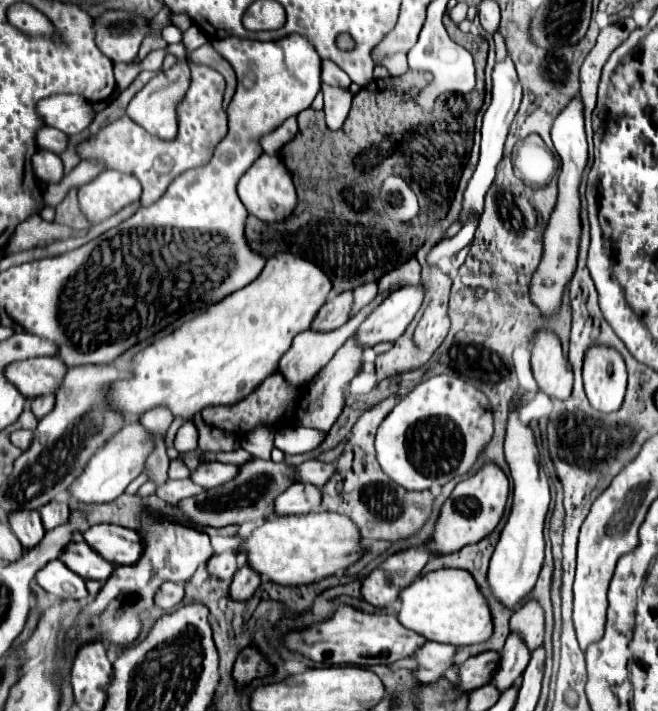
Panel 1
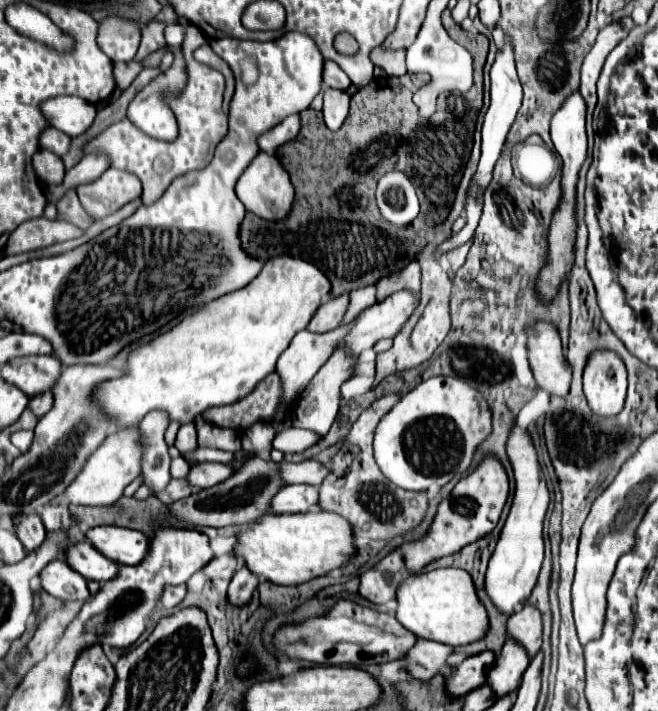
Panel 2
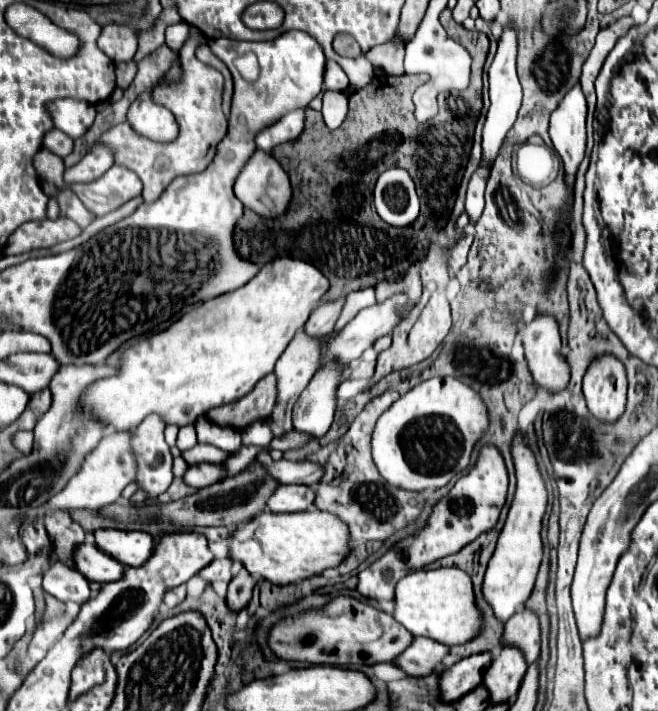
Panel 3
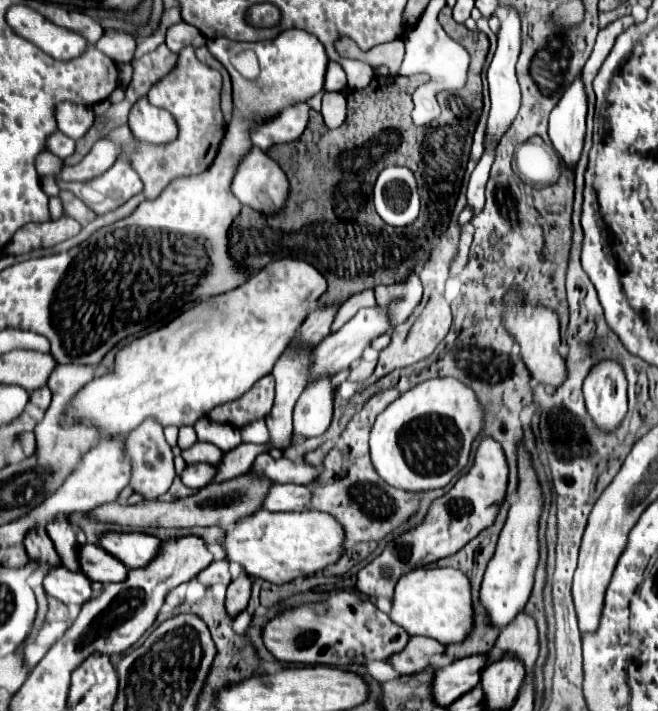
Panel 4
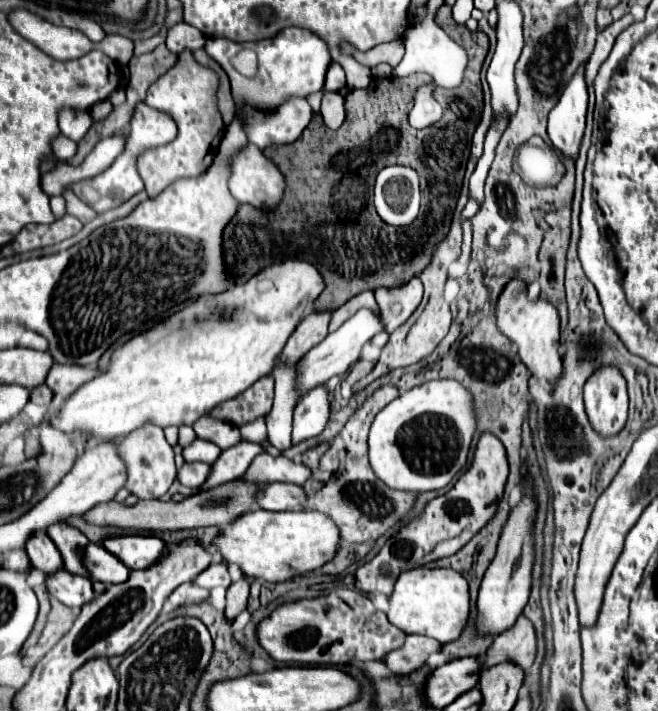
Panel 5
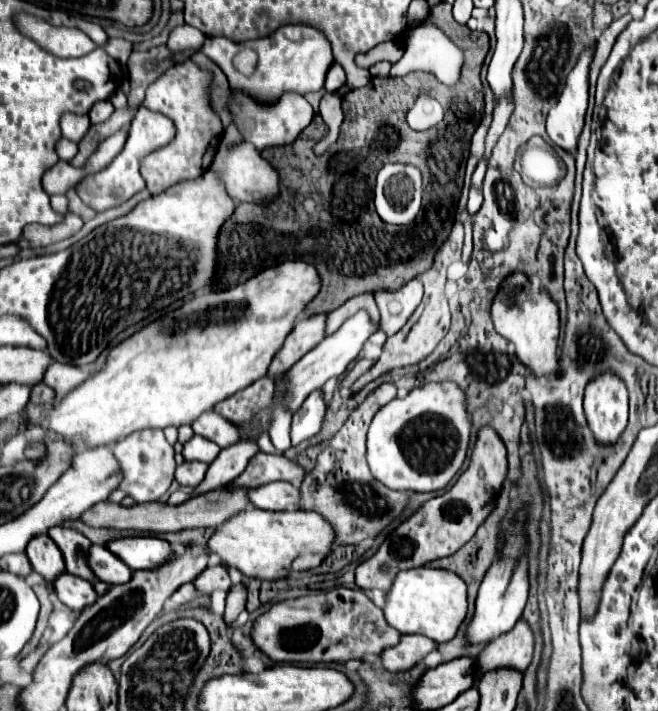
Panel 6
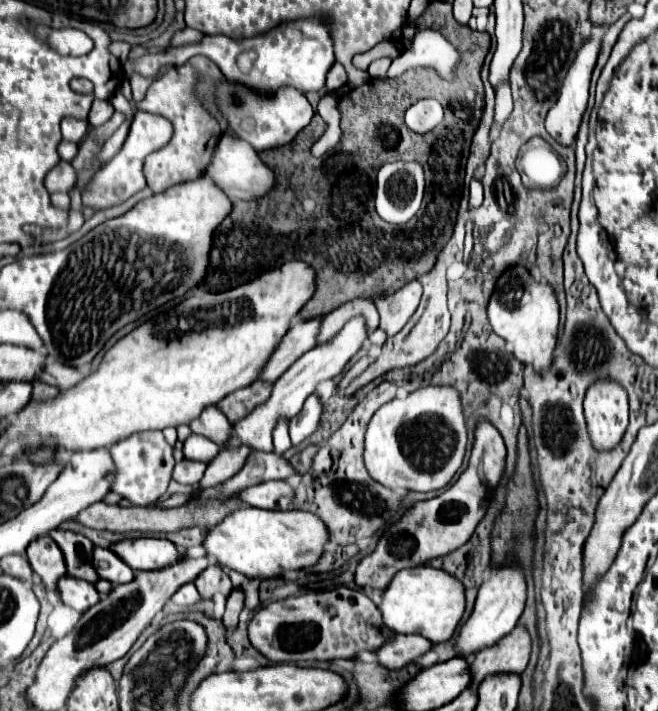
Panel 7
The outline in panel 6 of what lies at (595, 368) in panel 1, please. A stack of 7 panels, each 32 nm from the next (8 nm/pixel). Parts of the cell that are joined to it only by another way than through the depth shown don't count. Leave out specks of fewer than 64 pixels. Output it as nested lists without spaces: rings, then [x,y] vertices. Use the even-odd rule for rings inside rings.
[[[606,372],[586,386],[584,412],[594,440],[612,446],[628,424],[628,392],[624,382]]]

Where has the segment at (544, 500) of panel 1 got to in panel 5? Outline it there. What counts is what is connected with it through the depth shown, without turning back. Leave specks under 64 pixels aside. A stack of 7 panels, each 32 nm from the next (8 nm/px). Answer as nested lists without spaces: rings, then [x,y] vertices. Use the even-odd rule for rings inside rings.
[[[524,482],[524,496],[512,508],[506,526],[502,528],[502,536],[498,542],[498,552],[492,564],[488,566],[484,580],[478,592],[478,616],[476,616],[476,636],[496,636],[506,628],[512,628],[518,620],[520,612],[524,610],[528,596],[530,596],[530,574],[532,574],[532,560],[534,560],[534,540],[532,540],[532,522],[536,512],[536,500],[530,488],[530,482]]]

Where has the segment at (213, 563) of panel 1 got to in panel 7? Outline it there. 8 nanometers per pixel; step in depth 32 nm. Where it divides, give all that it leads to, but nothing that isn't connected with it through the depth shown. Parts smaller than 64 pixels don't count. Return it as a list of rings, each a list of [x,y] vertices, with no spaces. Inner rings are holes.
[[[210,564],[204,572],[200,572],[200,576],[194,580],[198,592],[202,594],[202,598],[208,598],[212,600],[214,594],[224,594],[224,596],[230,596],[230,592],[234,590],[228,574],[216,566],[216,564]]]

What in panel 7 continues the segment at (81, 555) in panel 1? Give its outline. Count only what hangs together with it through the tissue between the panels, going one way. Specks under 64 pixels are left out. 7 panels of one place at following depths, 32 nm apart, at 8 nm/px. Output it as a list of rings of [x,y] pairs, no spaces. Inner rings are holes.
[[[94,548],[94,566],[100,578],[112,582],[112,584],[126,584],[134,580],[134,570],[120,560],[112,550],[106,548]]]

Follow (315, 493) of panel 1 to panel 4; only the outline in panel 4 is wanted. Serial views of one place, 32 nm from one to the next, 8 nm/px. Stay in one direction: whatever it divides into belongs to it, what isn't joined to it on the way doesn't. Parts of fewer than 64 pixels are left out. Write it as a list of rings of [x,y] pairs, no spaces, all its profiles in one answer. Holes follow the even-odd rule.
[[[272,484],[262,508],[270,512],[290,512],[290,510],[304,510],[308,506],[310,492],[306,486],[296,484]]]

